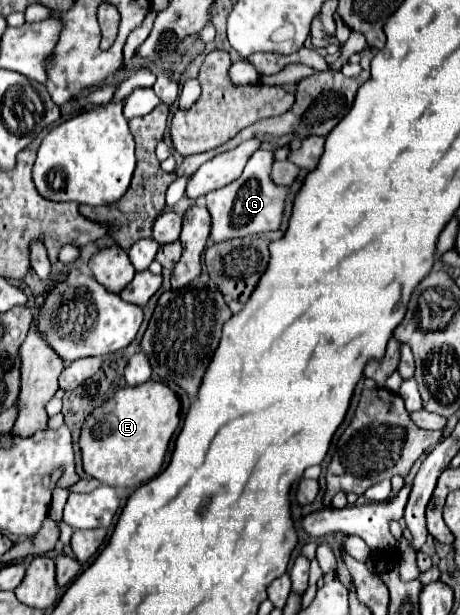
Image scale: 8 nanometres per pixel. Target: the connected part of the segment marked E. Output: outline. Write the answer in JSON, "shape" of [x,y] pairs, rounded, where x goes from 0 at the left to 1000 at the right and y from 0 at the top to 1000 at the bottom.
{"shape":[[[293,574],[272,597],[272,620],[280,629],[259,633],[180,685],[172,707],[180,766],[224,789],[302,792],[333,779],[354,756],[372,707],[389,694],[393,659],[363,626],[324,620],[324,613],[324,584],[311,574]]]}

